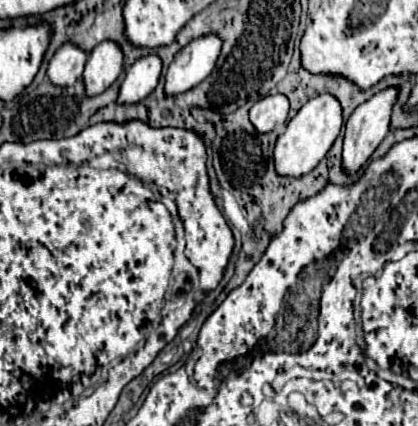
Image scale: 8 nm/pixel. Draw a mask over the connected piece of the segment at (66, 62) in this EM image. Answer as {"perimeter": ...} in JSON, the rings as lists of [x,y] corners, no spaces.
{"perimeter":[[[65,43],[49,61],[49,69],[47,69],[47,77],[51,83],[55,83],[55,87],[71,87],[71,83],[75,83],[85,67],[87,55],[75,47],[73,43]]]}

